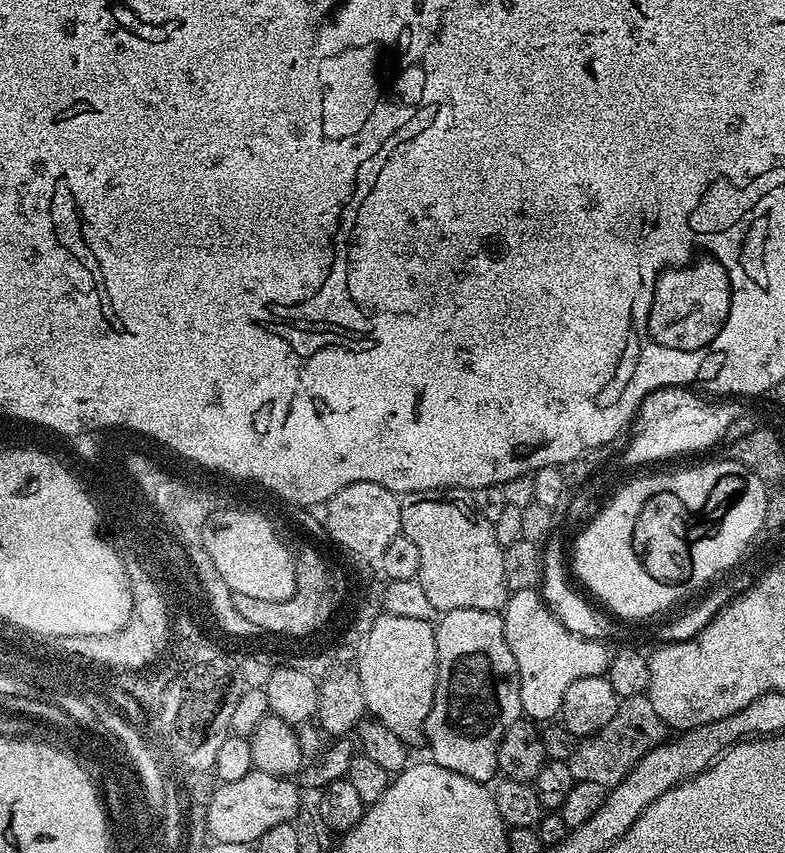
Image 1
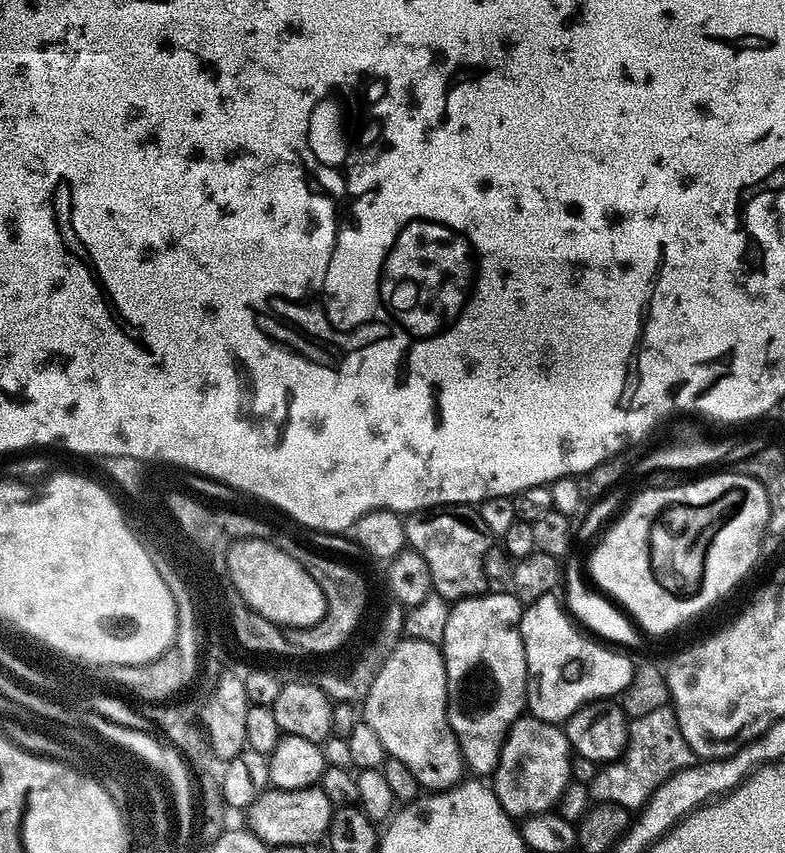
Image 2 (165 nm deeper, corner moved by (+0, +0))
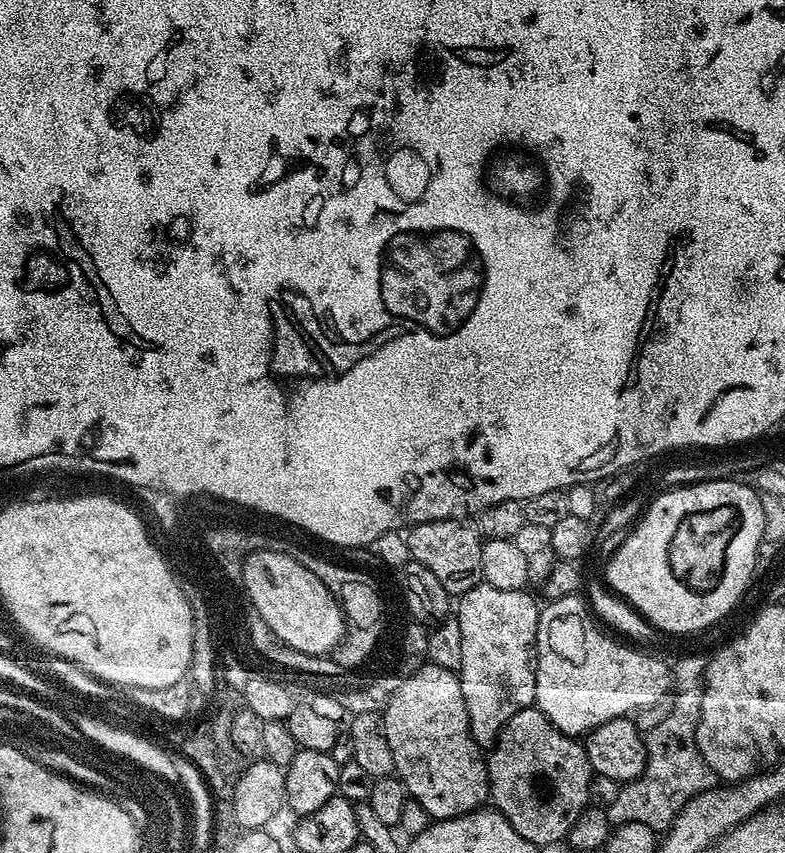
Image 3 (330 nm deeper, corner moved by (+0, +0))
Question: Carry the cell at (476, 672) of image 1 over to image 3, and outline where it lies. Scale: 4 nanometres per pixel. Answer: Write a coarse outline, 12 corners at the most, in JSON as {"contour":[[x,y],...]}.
{"contour":[[481,582],[459,597],[458,669],[488,750],[536,702],[540,608]]}

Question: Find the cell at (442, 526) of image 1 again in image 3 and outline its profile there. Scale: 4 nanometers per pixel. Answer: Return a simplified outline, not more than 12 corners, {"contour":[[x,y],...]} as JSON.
{"contour":[[471,519],[414,524],[411,559],[450,594],[481,583],[485,541]]}

